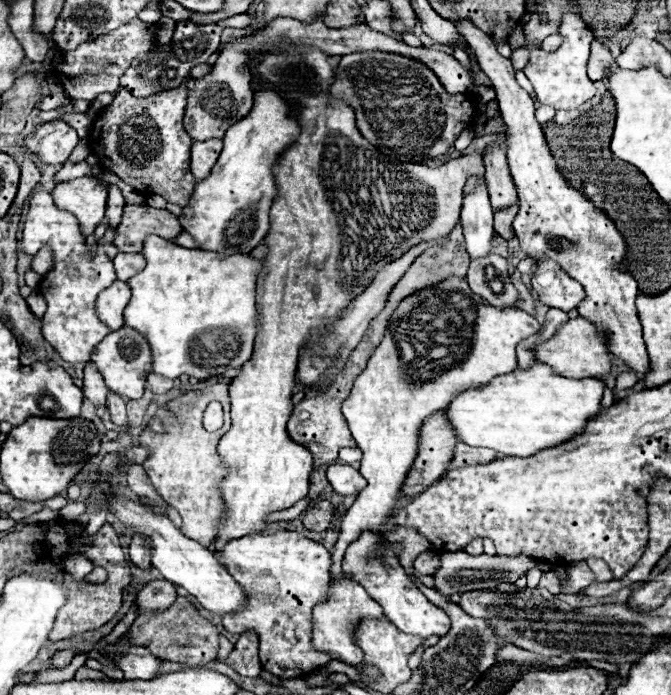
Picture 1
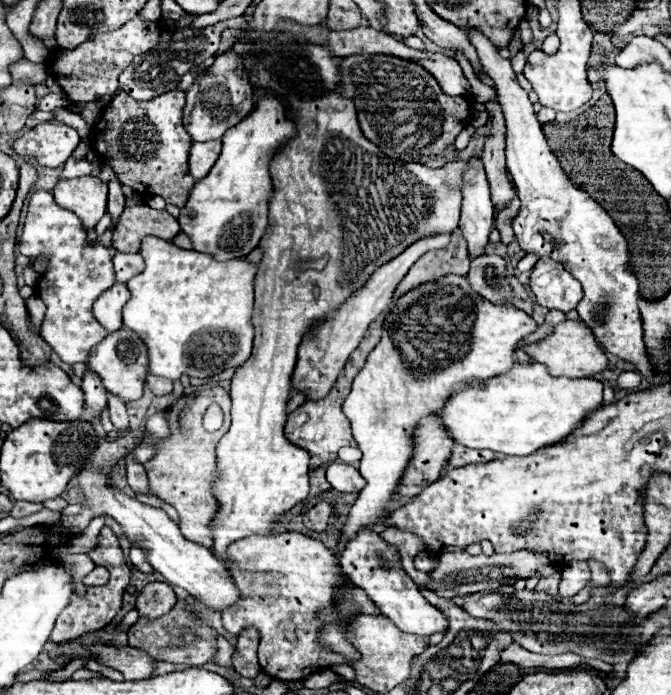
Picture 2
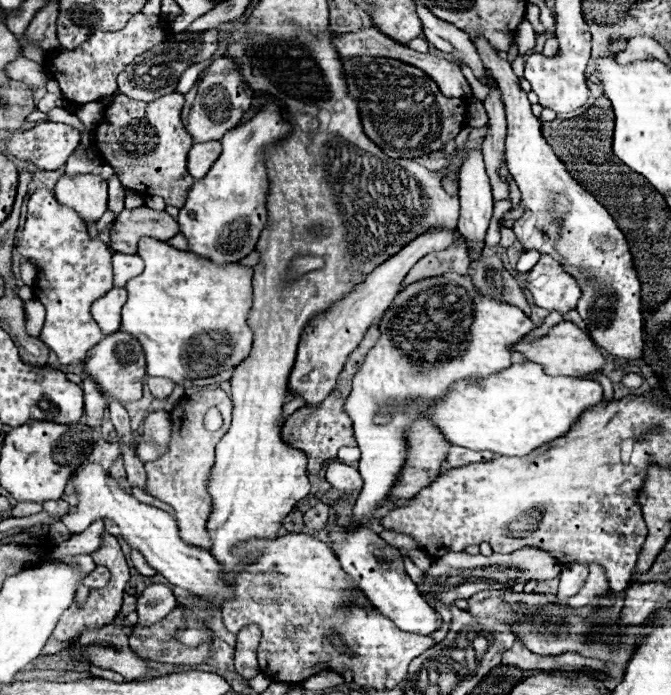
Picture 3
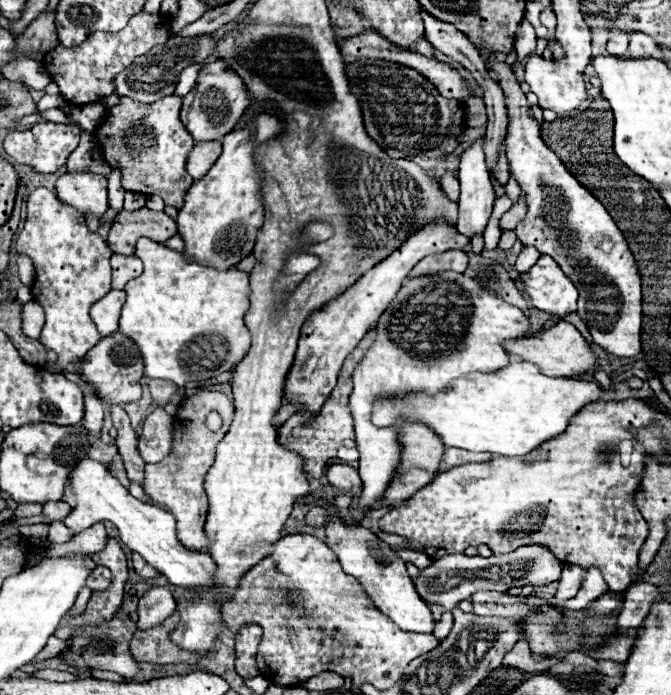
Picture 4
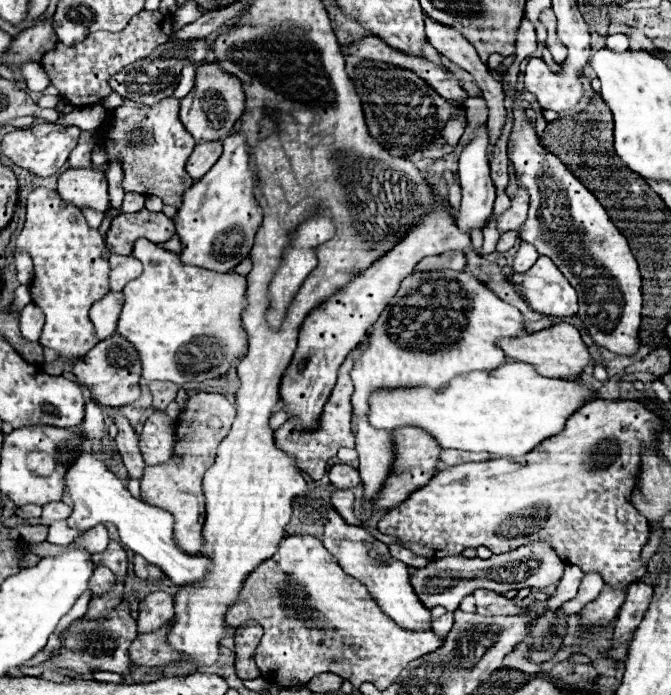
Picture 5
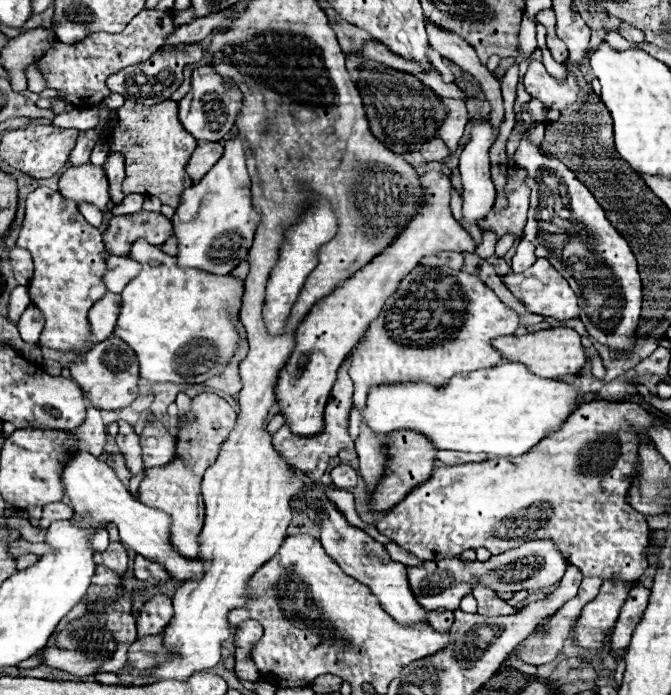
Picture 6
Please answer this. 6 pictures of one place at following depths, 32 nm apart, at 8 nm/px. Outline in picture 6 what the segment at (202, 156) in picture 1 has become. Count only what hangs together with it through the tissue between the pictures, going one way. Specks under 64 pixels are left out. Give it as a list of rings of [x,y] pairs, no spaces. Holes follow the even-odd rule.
[[[204,142],[204,144],[198,144],[188,166],[186,166],[186,172],[190,174],[190,178],[194,182],[200,182],[202,176],[220,160],[220,156],[224,154],[224,146],[222,142]]]

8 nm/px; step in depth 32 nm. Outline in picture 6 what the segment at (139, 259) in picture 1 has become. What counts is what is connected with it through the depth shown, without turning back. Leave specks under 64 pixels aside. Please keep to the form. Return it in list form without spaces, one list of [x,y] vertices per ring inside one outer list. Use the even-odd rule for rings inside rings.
[[[108,256],[106,260],[106,272],[104,272],[104,284],[108,292],[120,294],[124,286],[140,272],[140,264],[130,260],[128,256]]]

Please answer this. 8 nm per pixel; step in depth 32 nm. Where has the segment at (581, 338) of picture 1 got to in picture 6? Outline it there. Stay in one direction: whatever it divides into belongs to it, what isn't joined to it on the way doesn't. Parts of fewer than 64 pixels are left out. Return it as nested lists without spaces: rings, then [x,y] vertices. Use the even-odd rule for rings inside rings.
[[[570,328],[538,330],[524,336],[502,336],[502,338],[496,338],[492,346],[502,354],[504,360],[526,364],[526,368],[532,374],[538,374],[542,378],[552,378],[552,380],[566,374],[578,374],[588,362],[588,356],[580,344],[580,336]]]

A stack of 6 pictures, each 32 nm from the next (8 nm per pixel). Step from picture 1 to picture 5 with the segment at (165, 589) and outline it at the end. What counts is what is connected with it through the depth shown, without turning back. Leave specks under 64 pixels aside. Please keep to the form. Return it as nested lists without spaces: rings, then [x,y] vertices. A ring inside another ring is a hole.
[[[152,592],[140,602],[138,616],[138,632],[156,632],[174,616],[172,596],[166,592]]]

